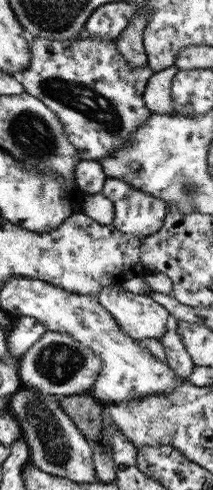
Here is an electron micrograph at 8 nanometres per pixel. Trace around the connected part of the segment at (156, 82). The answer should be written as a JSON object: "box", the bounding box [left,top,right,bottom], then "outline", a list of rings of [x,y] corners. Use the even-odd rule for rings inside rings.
{"box":[145,65,180,113],"outline":[[[173,65],[163,71],[154,72],[146,85],[145,102],[152,113],[173,113],[173,97],[171,97],[171,84],[173,77],[180,69]]]}

